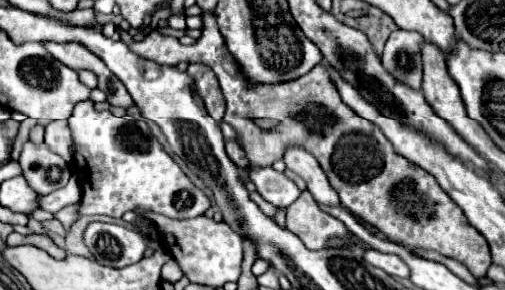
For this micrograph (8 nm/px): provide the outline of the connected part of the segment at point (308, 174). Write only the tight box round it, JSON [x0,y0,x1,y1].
[284,146,340,206]

